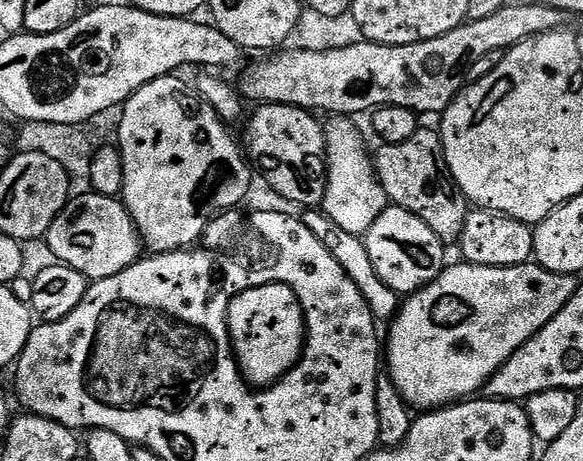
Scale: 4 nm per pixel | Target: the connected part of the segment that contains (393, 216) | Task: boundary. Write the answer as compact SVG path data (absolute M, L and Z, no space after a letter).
M388 206L365 232L363 239L367 246L367 254L371 258L371 266L375 266L375 274L379 274L379 278L383 278L385 285L398 294L412 294L420 292L422 288L428 288L447 267L446 245L435 234L435 230L431 230L431 226L427 226L427 222L423 222L423 218L411 214L411 210Z

